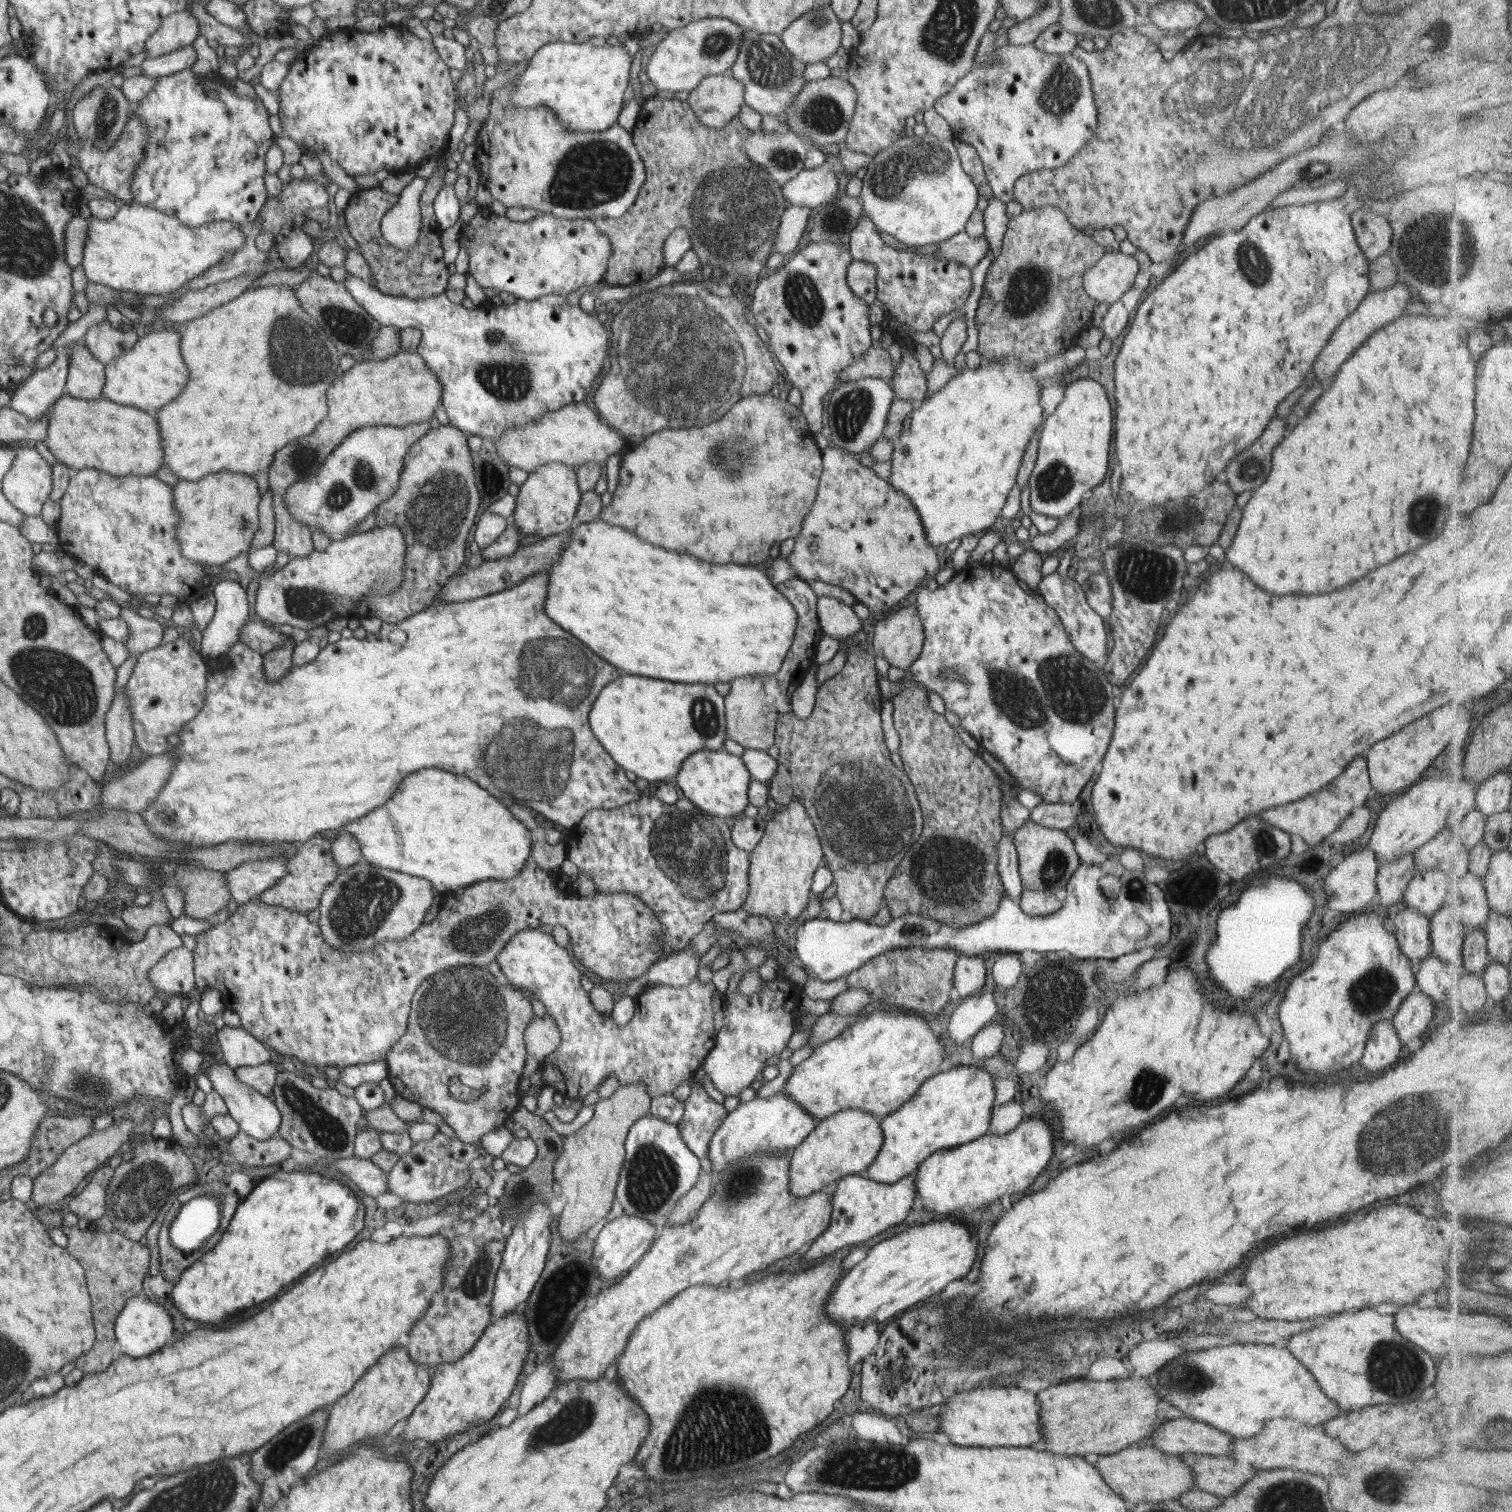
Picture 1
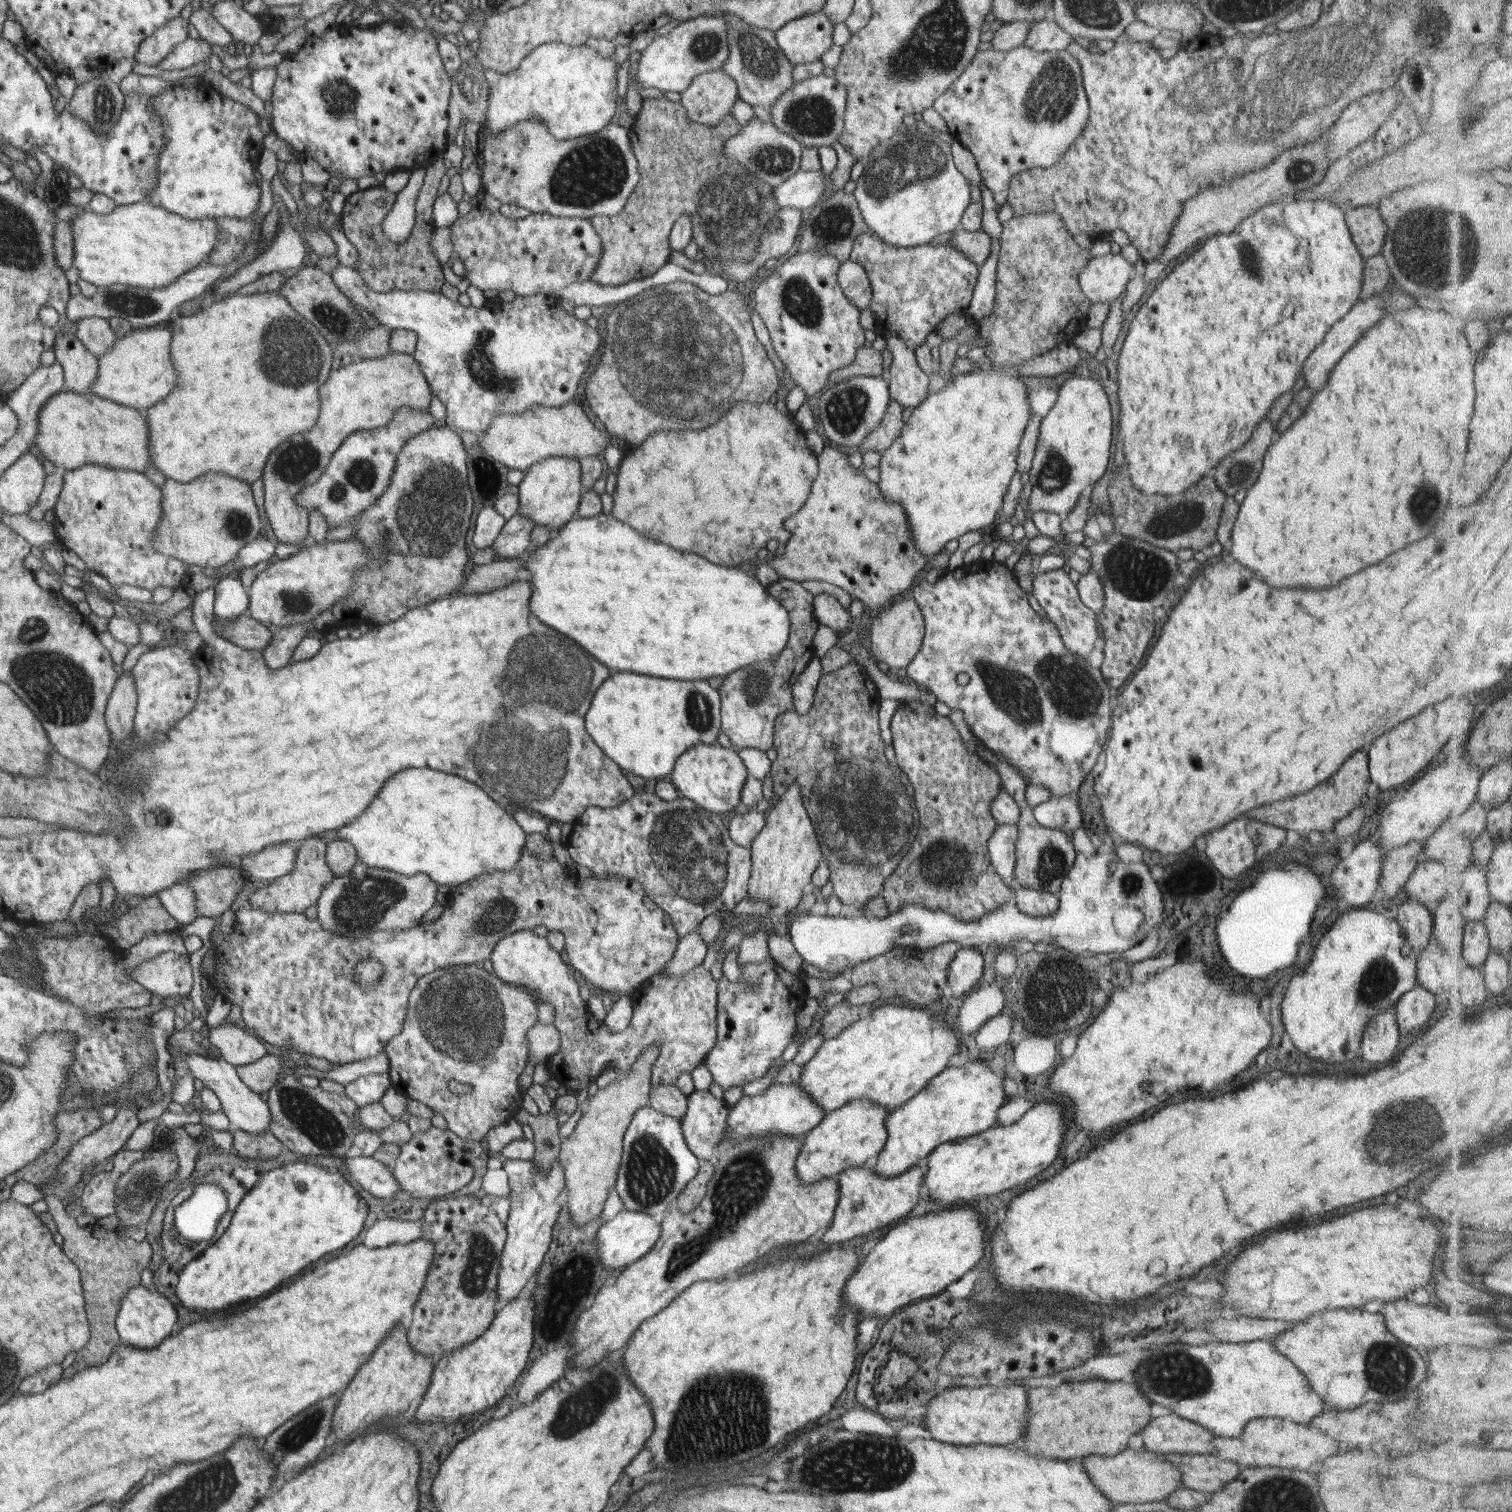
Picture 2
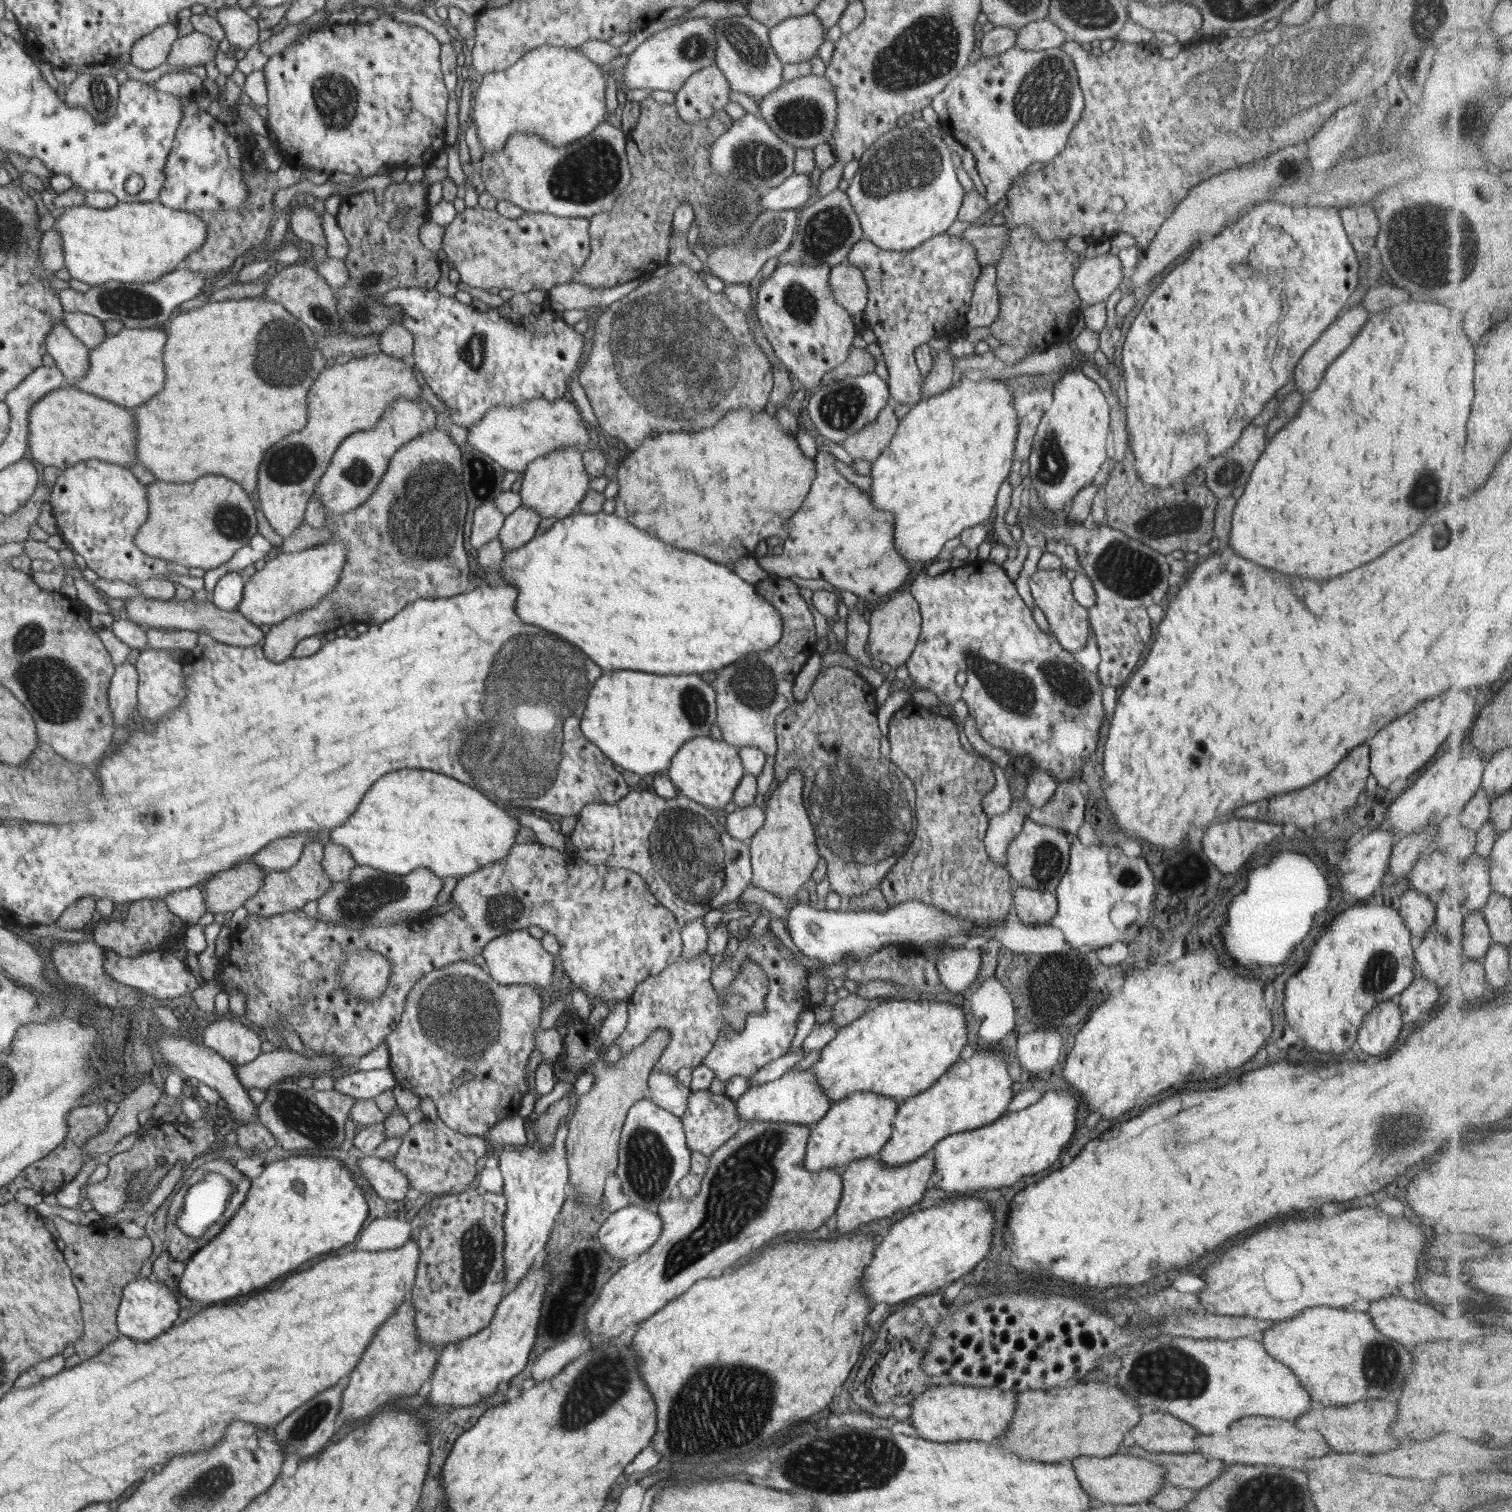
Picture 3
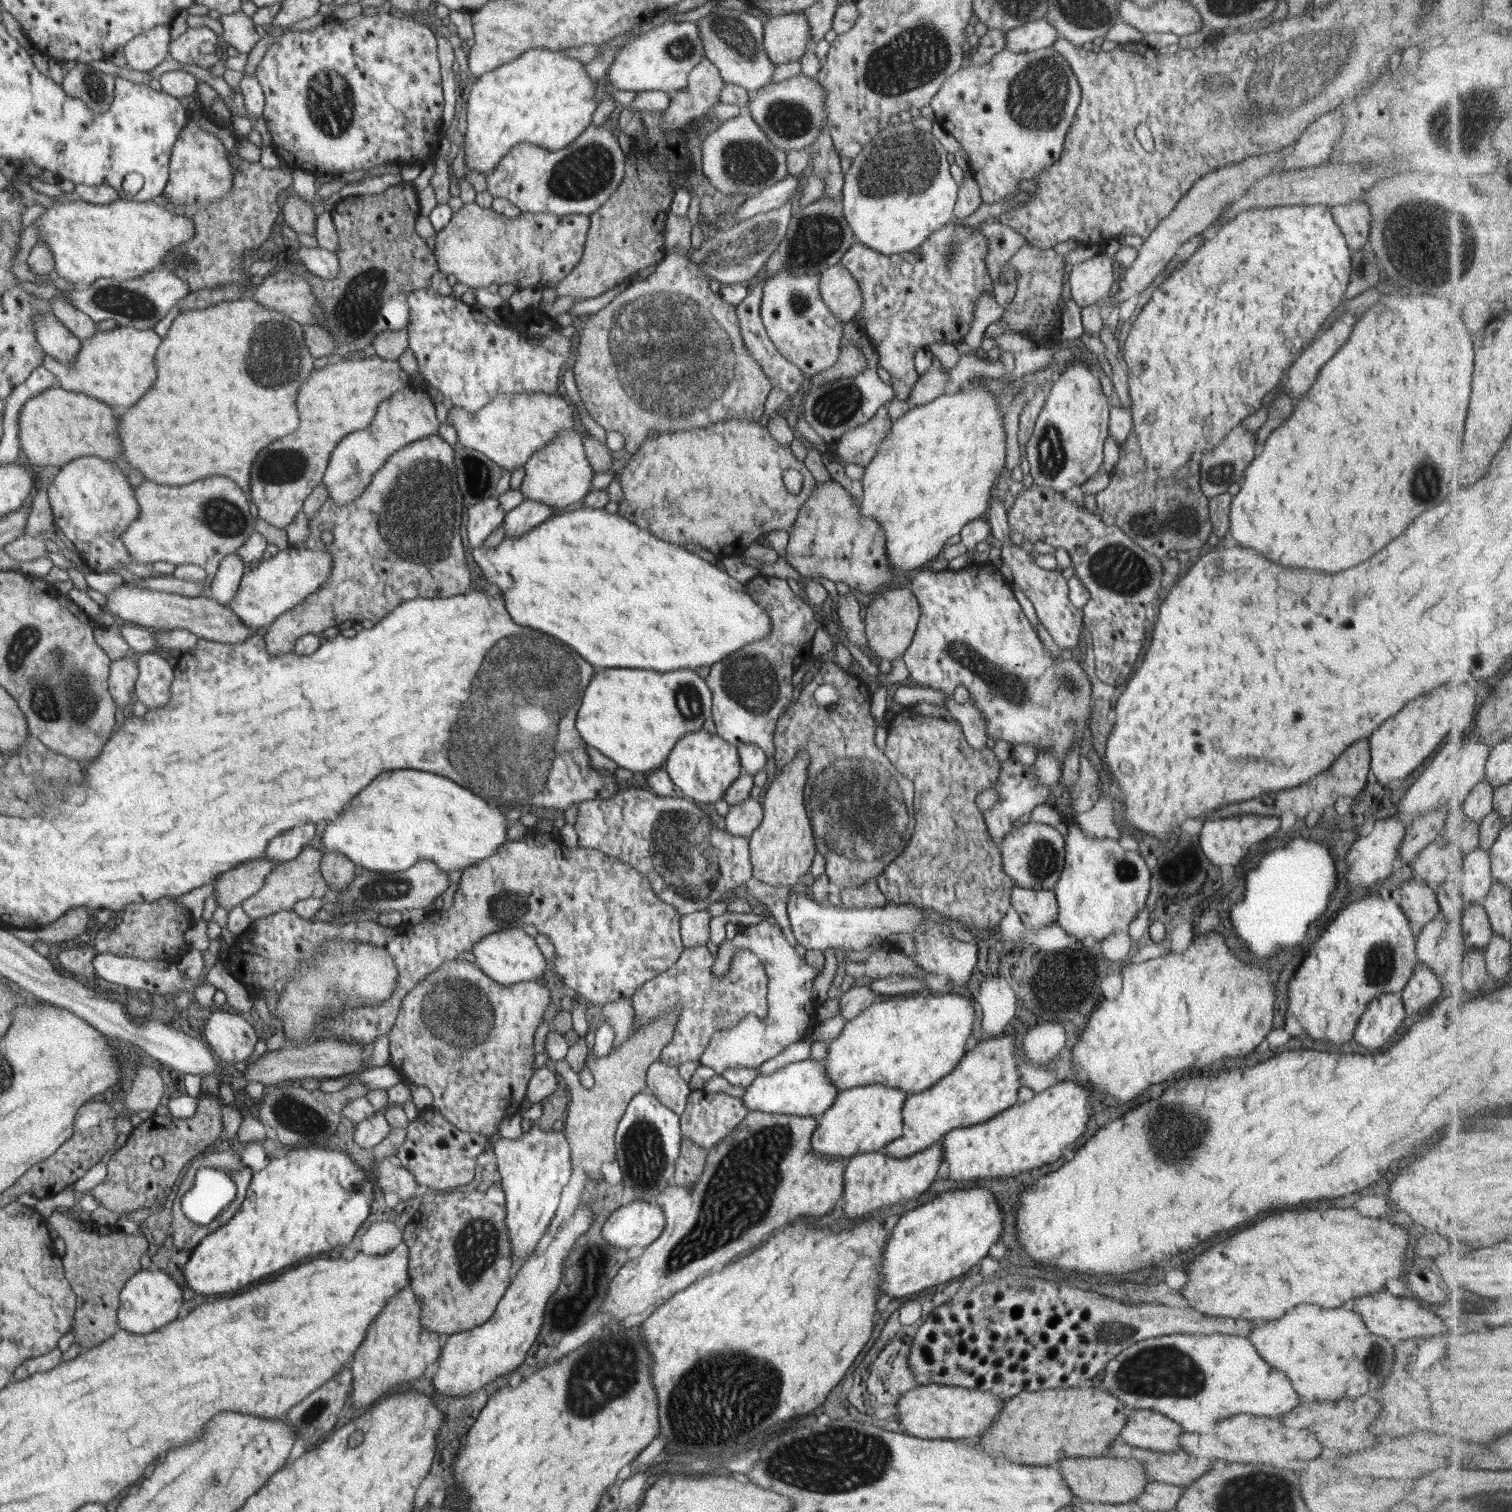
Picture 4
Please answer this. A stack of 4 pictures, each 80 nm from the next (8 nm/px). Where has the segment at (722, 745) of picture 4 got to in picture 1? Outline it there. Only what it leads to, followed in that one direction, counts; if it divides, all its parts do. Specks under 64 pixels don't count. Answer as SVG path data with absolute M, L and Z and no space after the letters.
M700 750L686 758L676 775L676 783L684 797L705 812L722 818L730 818L744 812L748 806L748 786L750 774L744 762L738 756L730 755L725 750Z

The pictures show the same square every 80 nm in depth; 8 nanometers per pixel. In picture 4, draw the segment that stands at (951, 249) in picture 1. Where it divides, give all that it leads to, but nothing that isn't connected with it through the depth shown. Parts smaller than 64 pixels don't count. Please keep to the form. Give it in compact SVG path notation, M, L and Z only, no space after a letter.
M994 222L983 223L979 226L979 231L988 240L988 254L986 254L986 267L992 276L992 280L999 280L1002 268L1006 262L1020 250L1020 246L1028 244L1029 241L1017 230Z

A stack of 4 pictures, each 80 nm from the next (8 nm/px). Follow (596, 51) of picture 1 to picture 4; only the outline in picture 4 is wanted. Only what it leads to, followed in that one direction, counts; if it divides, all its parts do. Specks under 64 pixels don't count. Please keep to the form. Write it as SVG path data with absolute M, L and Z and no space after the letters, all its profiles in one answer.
M528 50L516 60L472 79L466 90L466 170L488 174L519 142L536 143L549 151L578 143L598 108L598 80L586 78L584 64L562 51Z

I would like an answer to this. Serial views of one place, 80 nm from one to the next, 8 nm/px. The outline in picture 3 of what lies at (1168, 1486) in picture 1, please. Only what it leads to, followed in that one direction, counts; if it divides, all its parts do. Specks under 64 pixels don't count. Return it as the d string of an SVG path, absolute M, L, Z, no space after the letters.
M1117 1453L1106 1458L1084 1455L1070 1460L1069 1464L1074 1467L1085 1493L1102 1504L1134 1505L1142 1503L1161 1492L1161 1488L1168 1483L1163 1466L1152 1462L1151 1459L1140 1458L1139 1455Z

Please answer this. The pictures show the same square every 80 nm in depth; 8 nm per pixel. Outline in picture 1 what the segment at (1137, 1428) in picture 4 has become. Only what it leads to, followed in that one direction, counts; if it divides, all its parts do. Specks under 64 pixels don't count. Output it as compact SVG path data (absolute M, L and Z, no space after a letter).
M1197 1420L1158 1423L1151 1432L1154 1444L1168 1455L1203 1454L1228 1455L1234 1437Z

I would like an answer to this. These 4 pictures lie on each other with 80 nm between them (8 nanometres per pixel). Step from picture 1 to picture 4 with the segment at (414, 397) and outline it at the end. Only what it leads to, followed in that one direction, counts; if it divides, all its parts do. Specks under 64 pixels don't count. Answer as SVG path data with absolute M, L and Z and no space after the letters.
M372 355L365 359L346 359L330 361L320 370L313 370L310 377L300 391L298 391L297 407L301 416L299 428L286 437L279 438L264 448L264 454L256 458L256 470L252 470L250 496L258 508L259 517L271 526L278 529L286 529L292 523L292 516L296 516L308 498L308 494L322 482L324 470L328 466L330 452L347 434L368 428L375 418L381 402L390 398L394 393L408 389L411 376L408 375L397 361L383 359L378 355Z

